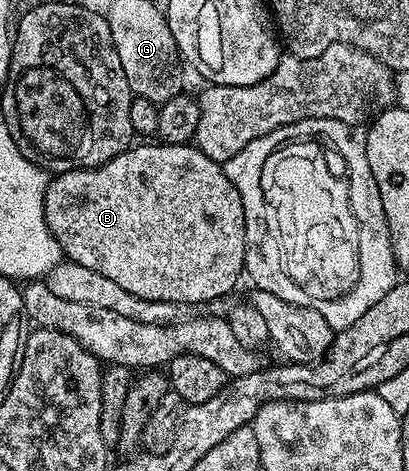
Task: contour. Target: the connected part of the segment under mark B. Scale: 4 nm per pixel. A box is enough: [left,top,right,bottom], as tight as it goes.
[45,144,245,302]

